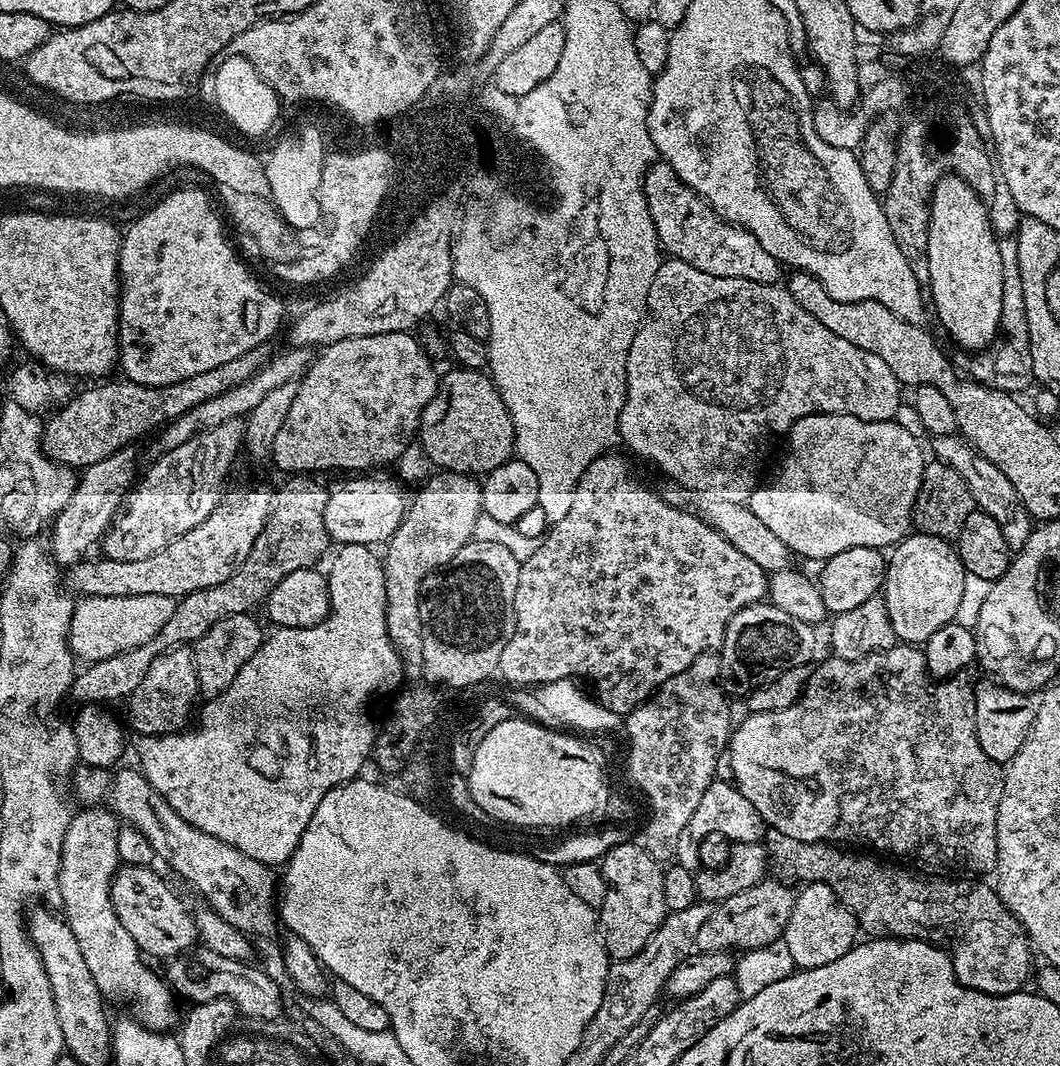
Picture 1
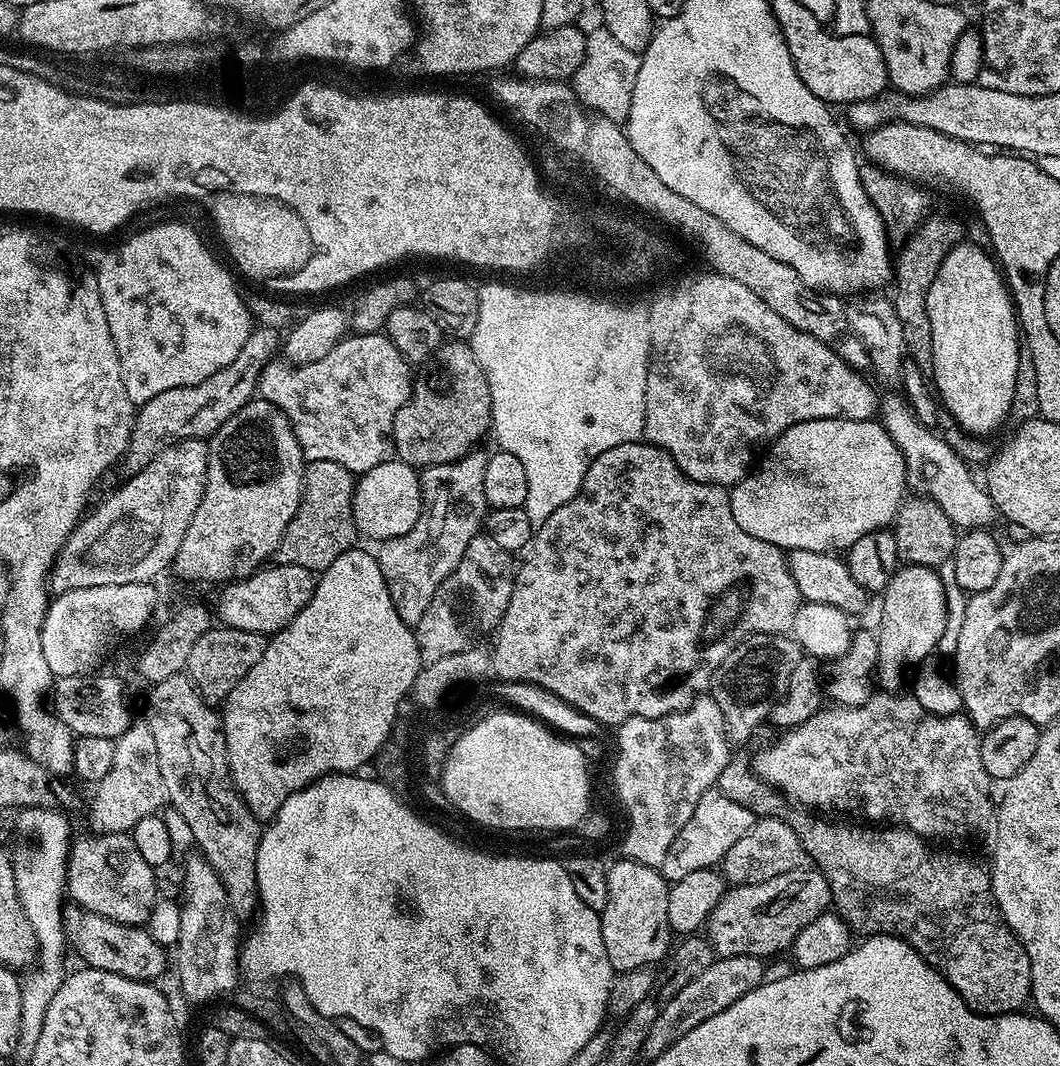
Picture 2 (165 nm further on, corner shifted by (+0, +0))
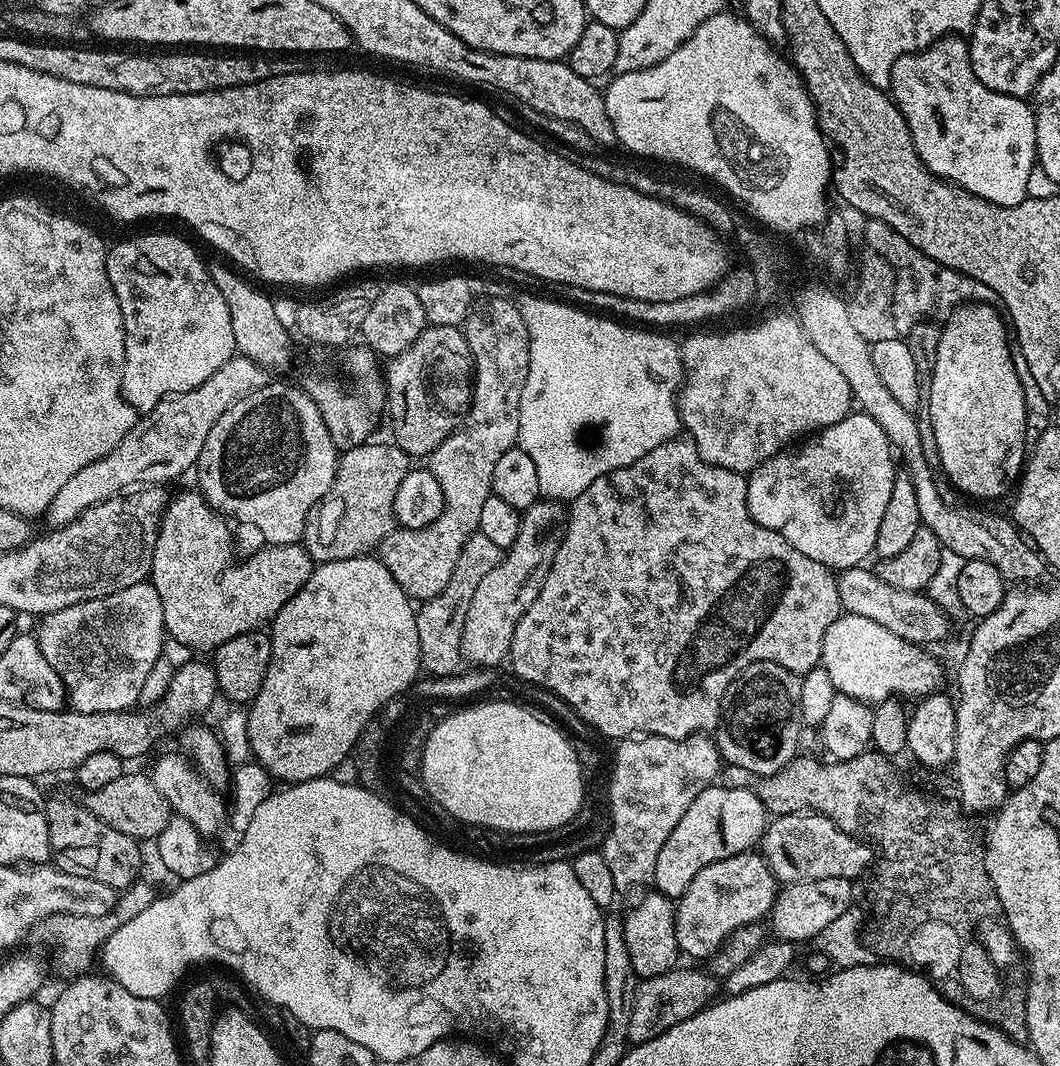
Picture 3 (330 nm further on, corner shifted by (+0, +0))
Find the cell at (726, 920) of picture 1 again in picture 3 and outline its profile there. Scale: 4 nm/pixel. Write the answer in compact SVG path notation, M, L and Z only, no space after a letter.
M824 878L808 883L789 884L778 893L768 915L768 928L773 937L795 944L811 941L854 904L853 881L844 878Z

